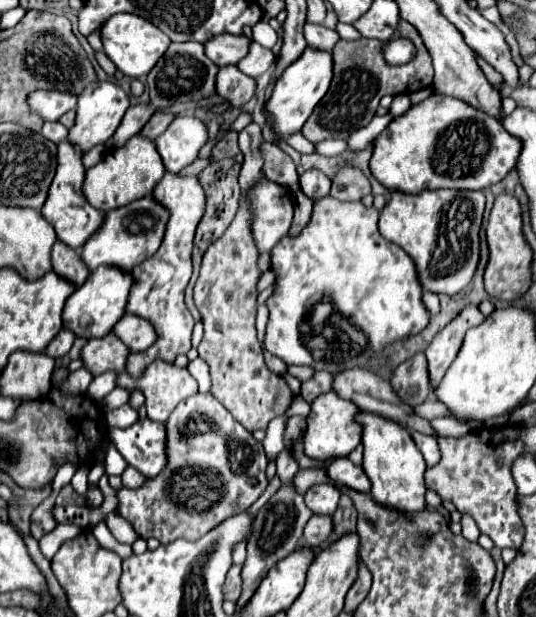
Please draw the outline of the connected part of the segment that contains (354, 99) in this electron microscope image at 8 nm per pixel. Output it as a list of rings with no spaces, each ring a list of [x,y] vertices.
[[[402,19],[398,23],[396,35],[392,35],[392,39],[412,39],[412,43],[416,47],[414,59],[404,65],[386,63],[384,55],[380,55],[380,47],[384,47],[384,43],[388,43],[388,41],[360,37],[356,41],[340,39],[336,43],[336,47],[332,49],[332,55],[334,55],[332,85],[330,85],[328,93],[324,95],[324,99],[316,105],[316,109],[310,115],[310,119],[306,121],[306,125],[302,127],[302,133],[308,141],[318,143],[328,137],[340,137],[340,135],[344,141],[348,141],[352,131],[358,131],[372,121],[376,107],[384,95],[410,93],[410,91],[414,91],[412,85],[418,85],[418,89],[432,85],[432,77],[434,77],[432,57],[428,55],[428,49],[424,47],[416,27],[412,27],[408,21]]]

